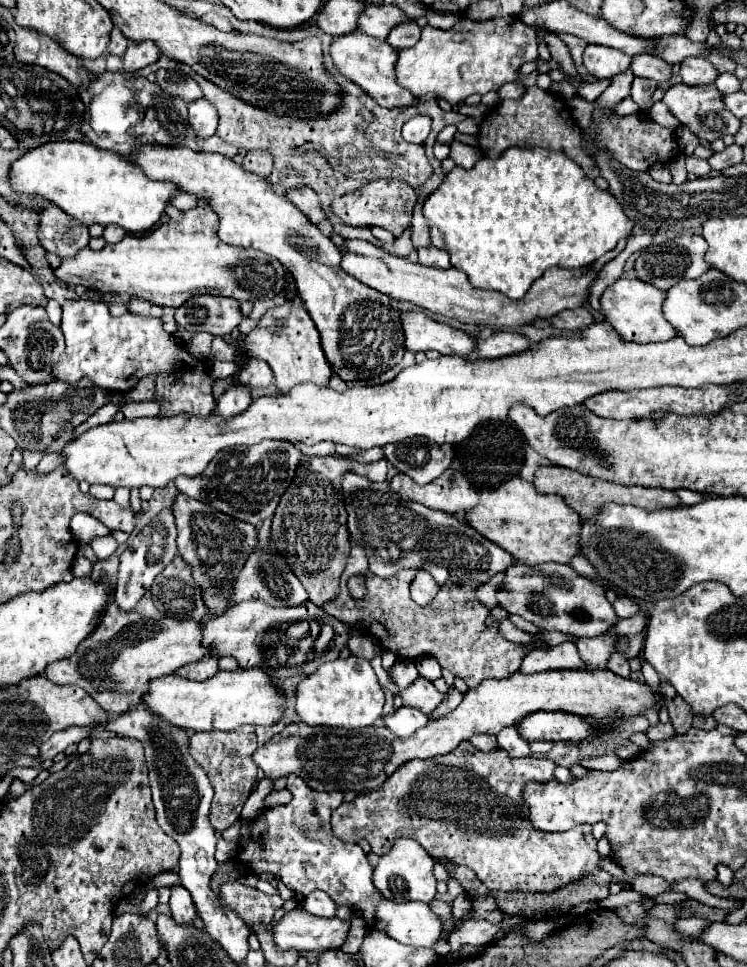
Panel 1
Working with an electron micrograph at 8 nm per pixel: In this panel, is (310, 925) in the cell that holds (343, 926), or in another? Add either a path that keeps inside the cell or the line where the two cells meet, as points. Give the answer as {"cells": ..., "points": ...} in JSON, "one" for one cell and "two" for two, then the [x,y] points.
{"cells":"one","points":[[327,926]]}

